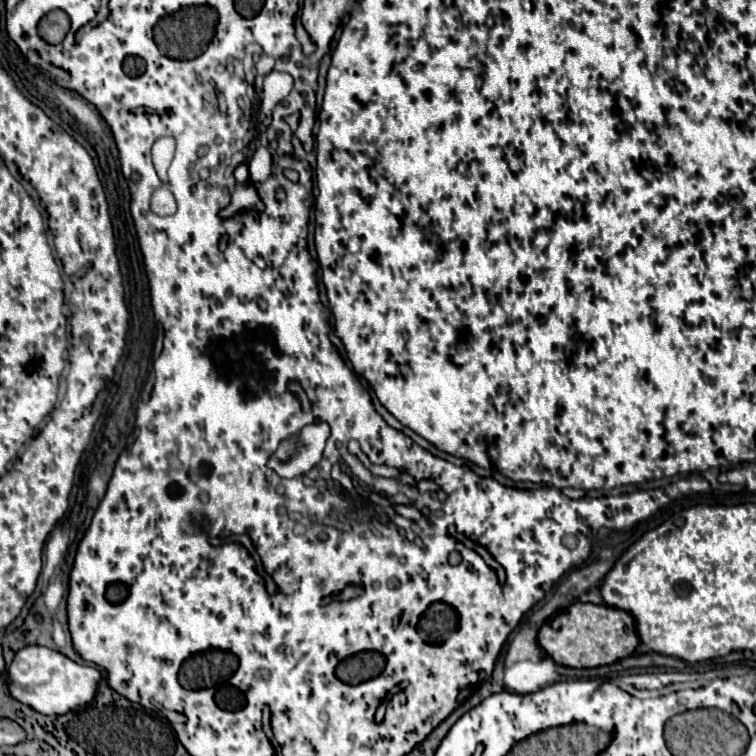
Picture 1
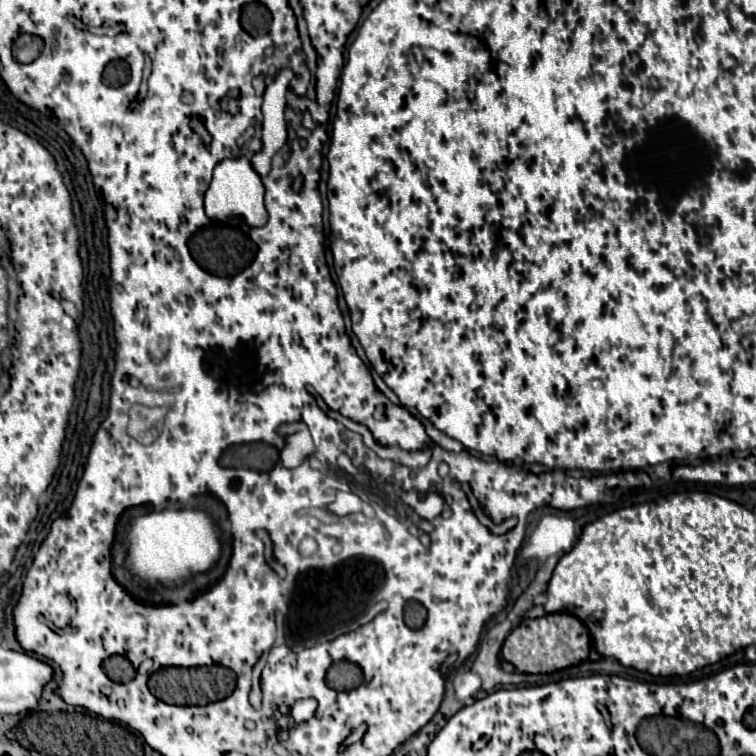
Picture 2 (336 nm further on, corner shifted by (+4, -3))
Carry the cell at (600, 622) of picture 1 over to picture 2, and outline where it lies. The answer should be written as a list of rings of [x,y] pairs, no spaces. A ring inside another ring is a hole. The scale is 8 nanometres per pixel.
[[[546,614],[542,618],[526,618],[510,632],[502,646],[502,656],[526,674],[548,674],[568,666],[576,666],[588,658],[592,638],[584,622],[572,614]]]

